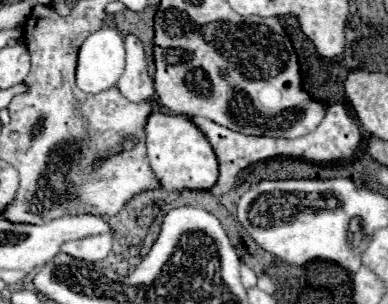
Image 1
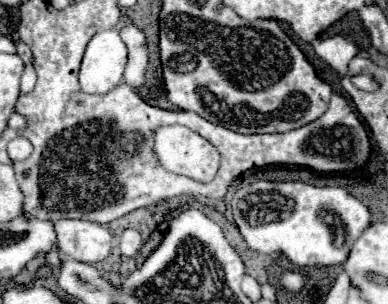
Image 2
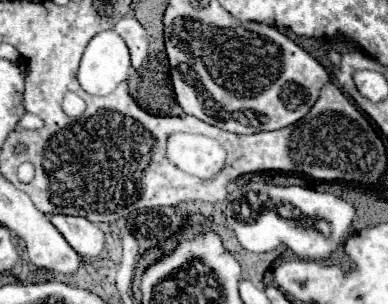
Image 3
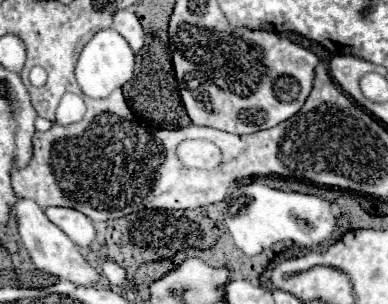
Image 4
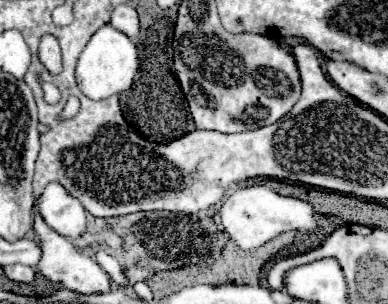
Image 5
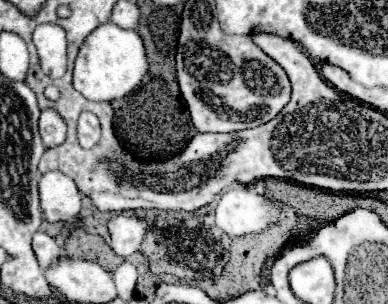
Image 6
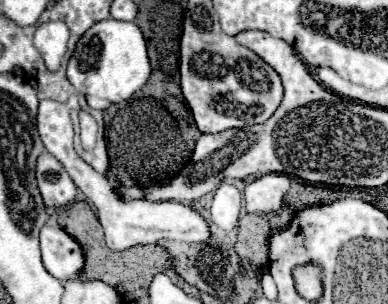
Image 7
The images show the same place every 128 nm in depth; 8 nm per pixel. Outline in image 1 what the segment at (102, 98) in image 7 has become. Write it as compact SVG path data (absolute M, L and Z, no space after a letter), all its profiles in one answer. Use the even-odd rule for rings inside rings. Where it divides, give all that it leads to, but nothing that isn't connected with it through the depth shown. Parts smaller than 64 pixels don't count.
M102 26L78 50L76 84L84 92L104 92L116 86L124 72L124 40L116 28Z

